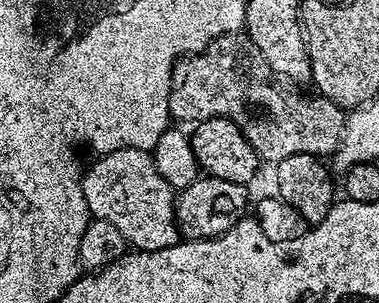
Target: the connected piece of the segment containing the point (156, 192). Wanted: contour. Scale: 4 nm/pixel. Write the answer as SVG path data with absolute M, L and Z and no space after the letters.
M123 146L121 150L99 155L95 161L92 167L84 170L82 179L82 192L92 218L114 224L124 239L138 250L170 248L181 241L176 224L177 191L158 172L147 149Z

